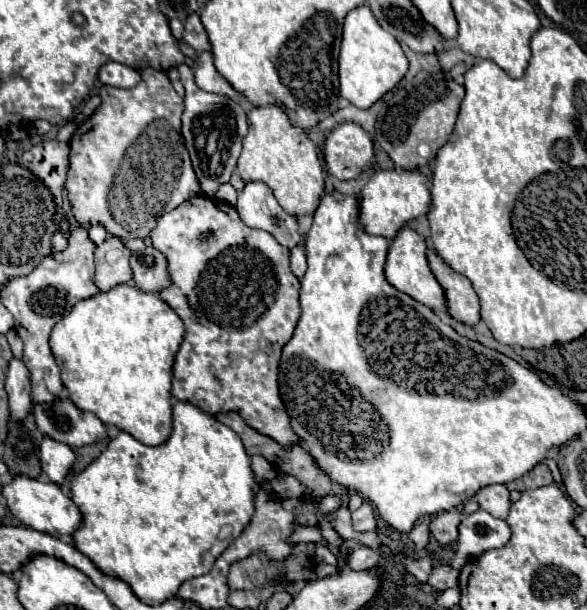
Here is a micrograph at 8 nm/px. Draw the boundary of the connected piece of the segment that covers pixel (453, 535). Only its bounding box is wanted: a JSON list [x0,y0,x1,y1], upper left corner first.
[430,510,462,544]

